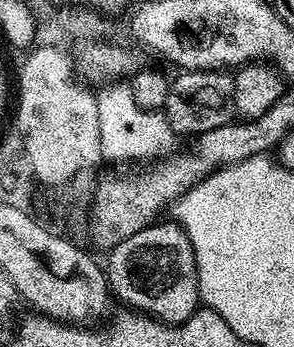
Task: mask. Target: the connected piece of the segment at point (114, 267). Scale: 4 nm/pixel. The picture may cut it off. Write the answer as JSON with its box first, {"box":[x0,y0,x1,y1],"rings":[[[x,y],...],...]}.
{"box":[107,221,199,322],"rings":[[[154,221],[108,251],[107,277],[115,298],[158,322],[186,322],[199,306],[197,265],[191,240],[176,221]]]}

